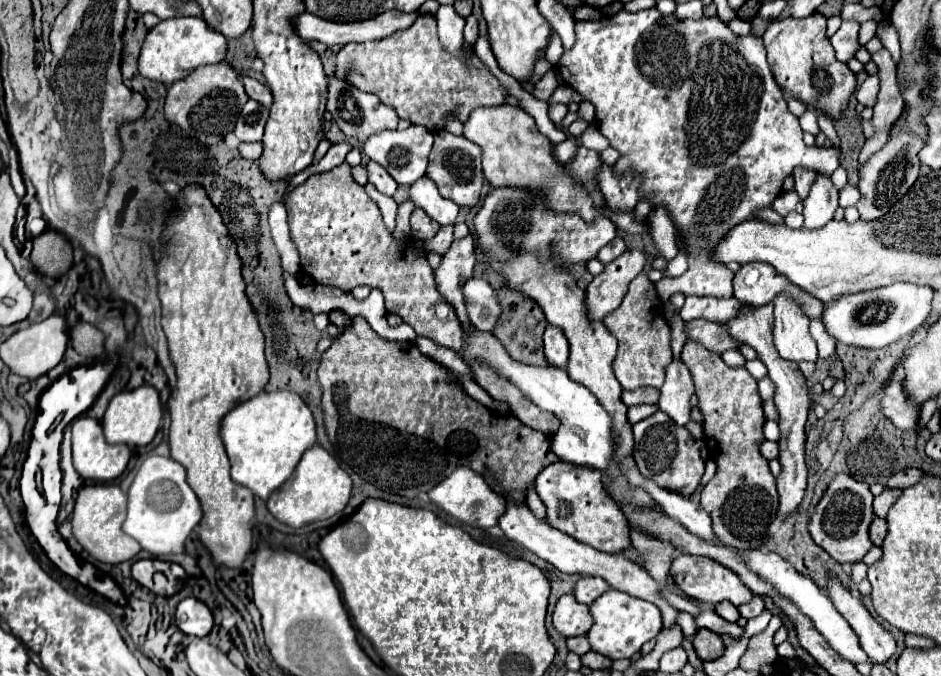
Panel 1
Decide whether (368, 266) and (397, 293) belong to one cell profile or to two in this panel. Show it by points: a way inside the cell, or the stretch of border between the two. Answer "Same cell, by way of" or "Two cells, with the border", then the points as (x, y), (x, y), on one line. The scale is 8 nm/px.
Same cell, by way of (386, 275)

